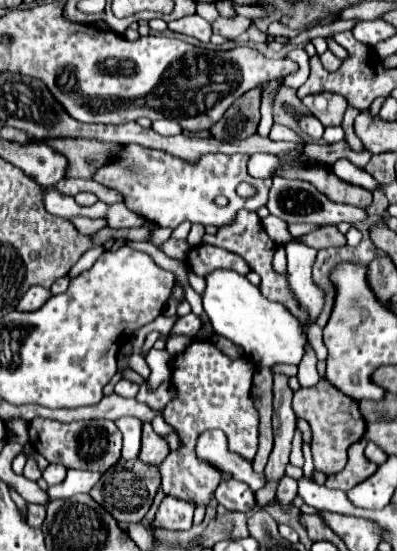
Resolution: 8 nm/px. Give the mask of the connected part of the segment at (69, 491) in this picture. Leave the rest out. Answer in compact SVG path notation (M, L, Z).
M68 470L66 480L62 484L52 486L52 498L70 498L80 492L90 492L90 488L98 482L100 472L88 472L88 470Z

